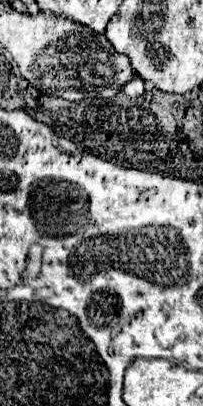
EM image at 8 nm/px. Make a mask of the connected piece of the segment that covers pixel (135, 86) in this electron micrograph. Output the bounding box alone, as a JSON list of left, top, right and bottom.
[123,78,145,98]

